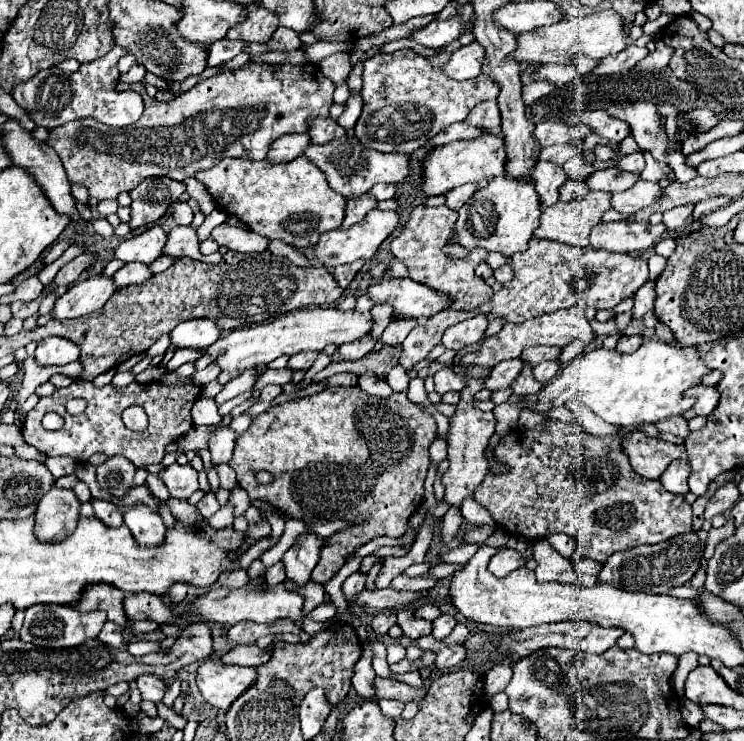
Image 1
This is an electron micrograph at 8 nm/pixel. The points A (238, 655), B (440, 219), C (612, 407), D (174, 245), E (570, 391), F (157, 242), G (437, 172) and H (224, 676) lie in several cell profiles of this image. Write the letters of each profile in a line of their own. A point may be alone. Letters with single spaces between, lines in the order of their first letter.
A
B
C E
D
F
G
H

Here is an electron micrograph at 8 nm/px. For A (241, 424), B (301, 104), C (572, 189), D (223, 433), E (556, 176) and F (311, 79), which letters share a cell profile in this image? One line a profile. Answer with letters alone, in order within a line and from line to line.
A
B F
C
D
E

